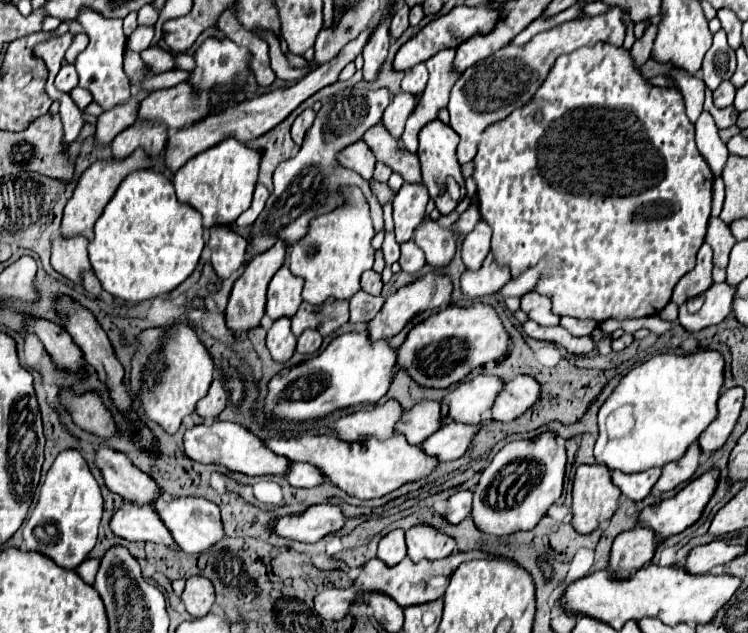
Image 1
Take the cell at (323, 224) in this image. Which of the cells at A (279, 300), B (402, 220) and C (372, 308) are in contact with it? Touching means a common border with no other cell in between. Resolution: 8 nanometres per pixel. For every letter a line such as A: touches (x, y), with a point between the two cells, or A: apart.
A: touches (301, 279)
B: apart
C: touches (353, 295)

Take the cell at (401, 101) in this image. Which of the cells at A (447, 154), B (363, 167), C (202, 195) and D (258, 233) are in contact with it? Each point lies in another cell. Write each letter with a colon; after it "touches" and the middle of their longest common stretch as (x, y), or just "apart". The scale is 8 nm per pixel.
A: apart
B: apart
C: apart
D: touches (384, 111)

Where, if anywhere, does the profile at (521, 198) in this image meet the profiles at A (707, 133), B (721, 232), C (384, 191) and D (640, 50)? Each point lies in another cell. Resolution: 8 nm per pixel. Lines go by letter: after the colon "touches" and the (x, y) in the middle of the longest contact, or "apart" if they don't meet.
A: touches (700, 153)
B: touches (706, 229)
C: apart
D: touches (633, 62)

